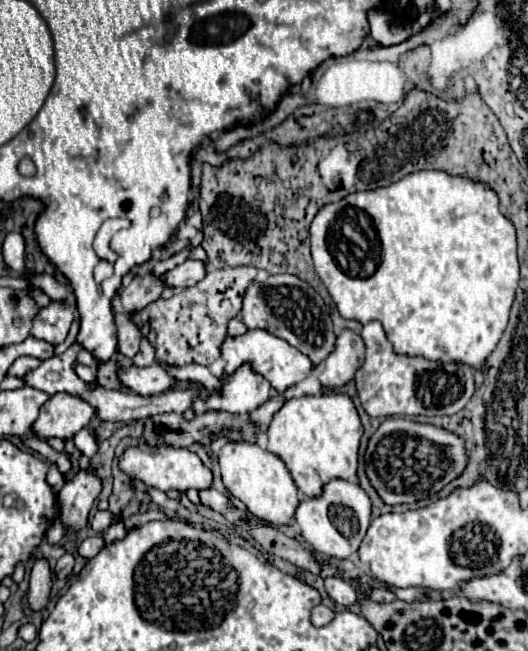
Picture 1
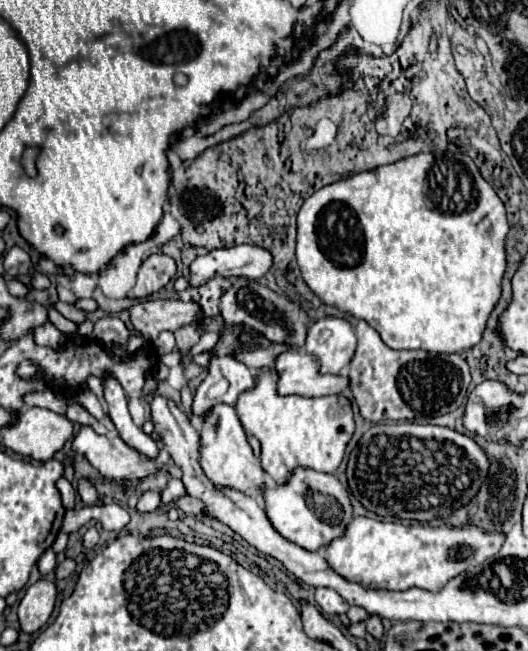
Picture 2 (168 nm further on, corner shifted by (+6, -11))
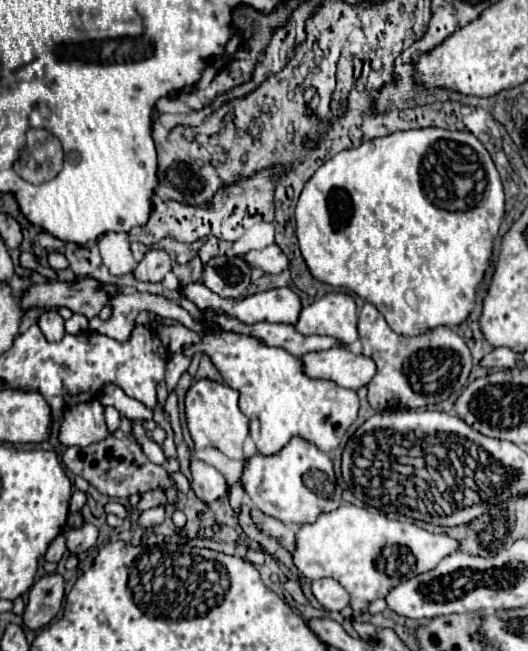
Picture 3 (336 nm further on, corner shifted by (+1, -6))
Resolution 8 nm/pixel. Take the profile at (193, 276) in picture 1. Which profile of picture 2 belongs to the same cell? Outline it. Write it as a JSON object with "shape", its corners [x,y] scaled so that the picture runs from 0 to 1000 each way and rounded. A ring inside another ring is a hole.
{"shape":[[[453,375],[438,381],[407,381],[388,393],[369,396],[362,406],[358,436],[381,436],[403,424],[460,424],[487,430],[502,424],[517,409],[517,393],[509,384],[472,375]]]}

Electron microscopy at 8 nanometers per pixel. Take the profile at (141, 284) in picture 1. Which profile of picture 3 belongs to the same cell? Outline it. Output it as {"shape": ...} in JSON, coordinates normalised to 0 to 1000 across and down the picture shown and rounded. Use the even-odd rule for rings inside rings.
{"shape":[[[284,382],[273,392],[273,398],[261,404],[254,425],[258,425],[258,432],[303,435],[322,413],[326,413],[322,392],[314,386],[303,386],[303,382]]]}

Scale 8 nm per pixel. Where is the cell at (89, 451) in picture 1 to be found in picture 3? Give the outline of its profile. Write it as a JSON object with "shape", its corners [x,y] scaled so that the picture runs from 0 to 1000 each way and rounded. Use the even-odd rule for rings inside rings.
{"shape":[[[167,616],[133,625],[121,634],[121,650],[114,653],[110,674],[125,687],[163,687],[167,680],[186,680],[208,668],[197,647],[197,625],[189,616]]]}

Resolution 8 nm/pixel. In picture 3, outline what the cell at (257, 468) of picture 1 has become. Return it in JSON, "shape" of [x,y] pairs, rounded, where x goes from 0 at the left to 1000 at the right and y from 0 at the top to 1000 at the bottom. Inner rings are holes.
{"shape":[[[390,582],[367,585],[367,591],[352,604],[352,647],[375,693],[405,687],[436,705],[462,708],[458,684],[473,665],[473,647],[466,644],[466,637],[458,637],[451,625],[451,601]]]}

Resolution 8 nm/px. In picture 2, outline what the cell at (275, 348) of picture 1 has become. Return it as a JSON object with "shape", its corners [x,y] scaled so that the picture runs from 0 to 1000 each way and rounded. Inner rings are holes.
{"shape":[[[536,541],[525,556],[517,559],[521,571],[528,575],[528,602],[566,605],[566,608],[619,608],[619,605],[646,605],[661,593],[657,578],[642,575],[608,575],[604,559],[581,541]]]}

